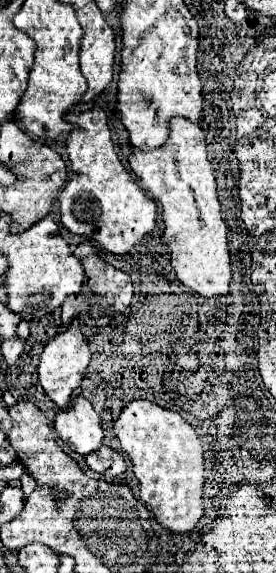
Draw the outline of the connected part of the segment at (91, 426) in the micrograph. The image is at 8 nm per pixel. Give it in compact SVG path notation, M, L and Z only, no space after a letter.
M79 395L69 409L55 415L55 431L71 451L83 457L93 453L103 441L101 421L83 395Z

